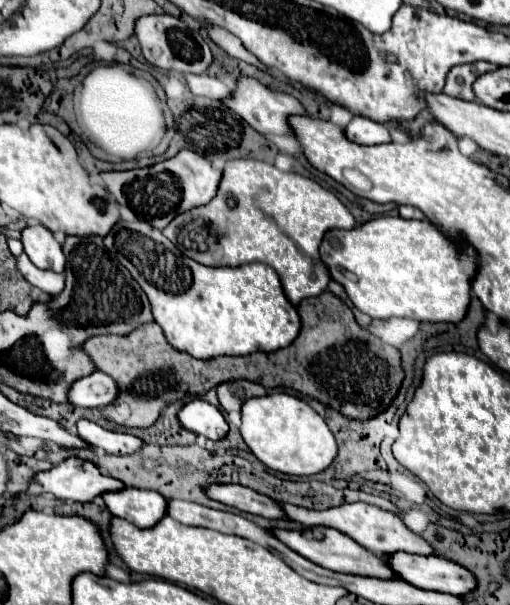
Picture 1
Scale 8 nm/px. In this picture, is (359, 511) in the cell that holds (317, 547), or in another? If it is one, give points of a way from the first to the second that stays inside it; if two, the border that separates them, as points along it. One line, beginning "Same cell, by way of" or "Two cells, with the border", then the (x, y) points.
Two cells, with the border (304, 529), (314, 526), (335, 528), (357, 543), (360, 543), (360, 546), (363, 546), (366, 550), (385, 557)

